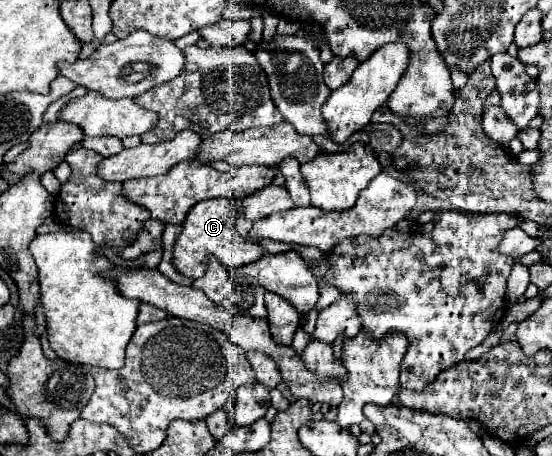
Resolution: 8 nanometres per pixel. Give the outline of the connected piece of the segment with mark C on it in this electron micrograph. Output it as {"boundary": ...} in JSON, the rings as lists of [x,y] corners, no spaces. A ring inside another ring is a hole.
{"boundary":[[[216,198],[216,200],[202,200],[188,212],[188,216],[182,224],[182,232],[174,242],[174,254],[172,254],[172,264],[180,274],[194,278],[194,280],[200,278],[204,274],[204,266],[210,256],[216,256],[228,270],[240,268],[244,264],[252,264],[256,258],[264,256],[262,246],[256,246],[254,242],[244,240],[236,232],[234,206],[236,206],[236,202],[230,202],[228,198],[226,200]]]}

